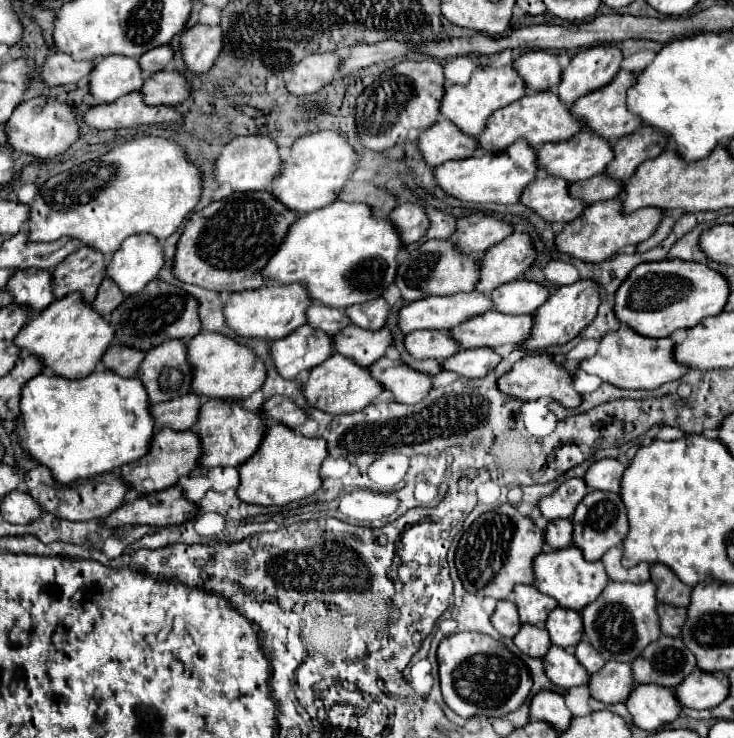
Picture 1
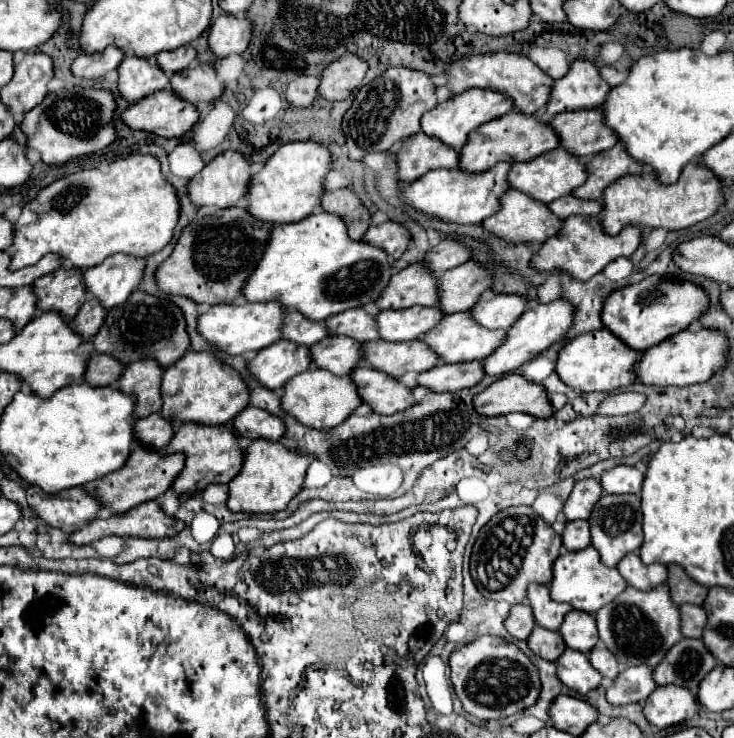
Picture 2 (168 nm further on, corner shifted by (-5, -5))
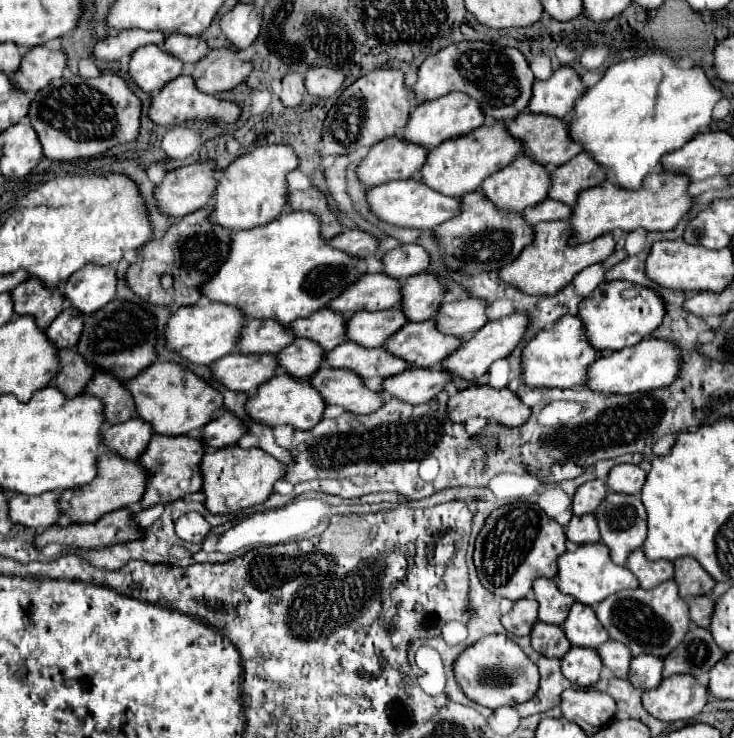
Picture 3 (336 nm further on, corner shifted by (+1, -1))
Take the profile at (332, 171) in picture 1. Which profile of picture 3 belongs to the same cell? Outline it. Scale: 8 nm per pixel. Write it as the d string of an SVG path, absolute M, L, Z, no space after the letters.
M262 145L248 155L238 157L230 167L224 169L224 175L218 179L212 221L220 223L222 227L240 231L266 225L272 219L280 217L288 203L286 175L298 169L298 165L300 157L290 145Z

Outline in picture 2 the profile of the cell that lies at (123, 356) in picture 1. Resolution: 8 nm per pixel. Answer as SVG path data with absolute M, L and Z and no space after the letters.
M92 353L86 363L84 379L88 385L94 385L94 387L114 385L118 381L118 375L122 375L122 369L124 367L116 359L108 357L108 355Z

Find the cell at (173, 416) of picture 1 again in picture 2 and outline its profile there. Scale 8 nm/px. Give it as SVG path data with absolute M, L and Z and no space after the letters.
M154 413L146 419L134 423L134 437L154 451L162 451L174 435L174 425L168 419L162 419L160 413Z

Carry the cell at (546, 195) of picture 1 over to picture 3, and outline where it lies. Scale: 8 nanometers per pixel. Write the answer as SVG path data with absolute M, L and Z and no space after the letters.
M472 191L468 195L462 195L462 213L436 229L432 229L436 235L442 251L444 251L444 263L450 269L466 271L468 275L502 269L508 263L512 263L528 243L532 243L534 227L530 223L524 223L522 213L512 211L500 211L494 203L488 203L480 191Z

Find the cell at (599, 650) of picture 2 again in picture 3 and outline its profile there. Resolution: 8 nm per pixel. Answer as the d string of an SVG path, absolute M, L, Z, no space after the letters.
M606 641L596 651L598 651L600 659L602 659L602 665L608 667L614 673L614 677L626 679L628 663L632 659L632 655L630 655L630 651L628 651L626 645L622 645L618 641Z

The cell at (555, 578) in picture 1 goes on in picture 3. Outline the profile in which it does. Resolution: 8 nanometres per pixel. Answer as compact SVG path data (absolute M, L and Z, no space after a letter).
M590 543L590 545L578 545L574 551L566 551L558 559L556 585L560 587L562 593L568 593L576 601L594 607L594 605L604 601L612 593L618 593L622 589L636 589L638 587L638 579L626 567L614 565L610 561L608 549L602 543Z

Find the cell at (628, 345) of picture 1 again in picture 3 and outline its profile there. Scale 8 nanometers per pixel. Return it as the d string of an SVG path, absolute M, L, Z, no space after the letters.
M566 315L550 329L540 331L522 351L522 365L524 365L524 383L530 387L578 387L588 383L588 367L600 357L602 353L592 347L586 339L586 329L580 317Z

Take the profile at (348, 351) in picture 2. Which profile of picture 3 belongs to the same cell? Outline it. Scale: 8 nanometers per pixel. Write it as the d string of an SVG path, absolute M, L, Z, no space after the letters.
M296 339L278 353L278 363L286 373L298 379L312 379L312 375L320 369L324 355L326 353L320 351L316 343L308 343L308 339Z

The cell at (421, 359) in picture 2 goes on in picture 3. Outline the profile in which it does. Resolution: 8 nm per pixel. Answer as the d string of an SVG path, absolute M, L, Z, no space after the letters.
M348 341L326 353L324 361L330 367L346 367L358 373L362 379L392 377L410 367L404 359L388 353L386 347L368 349L368 347L356 347L356 343L348 343Z

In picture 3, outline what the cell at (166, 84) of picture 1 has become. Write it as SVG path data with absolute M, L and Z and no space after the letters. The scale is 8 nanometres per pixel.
M212 49L200 63L192 69L192 79L196 79L196 87L204 93L224 92L240 85L246 75L252 71L250 63L238 61L232 49Z

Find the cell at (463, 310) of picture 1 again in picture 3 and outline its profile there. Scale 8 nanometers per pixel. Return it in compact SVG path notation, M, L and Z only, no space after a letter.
M400 307L384 311L358 311L346 323L346 337L364 347L382 347L390 335L408 323Z

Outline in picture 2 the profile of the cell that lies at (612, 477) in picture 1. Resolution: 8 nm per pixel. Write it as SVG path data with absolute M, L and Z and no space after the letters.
M618 465L602 475L600 483L606 493L640 493L644 481L644 473L636 467Z

